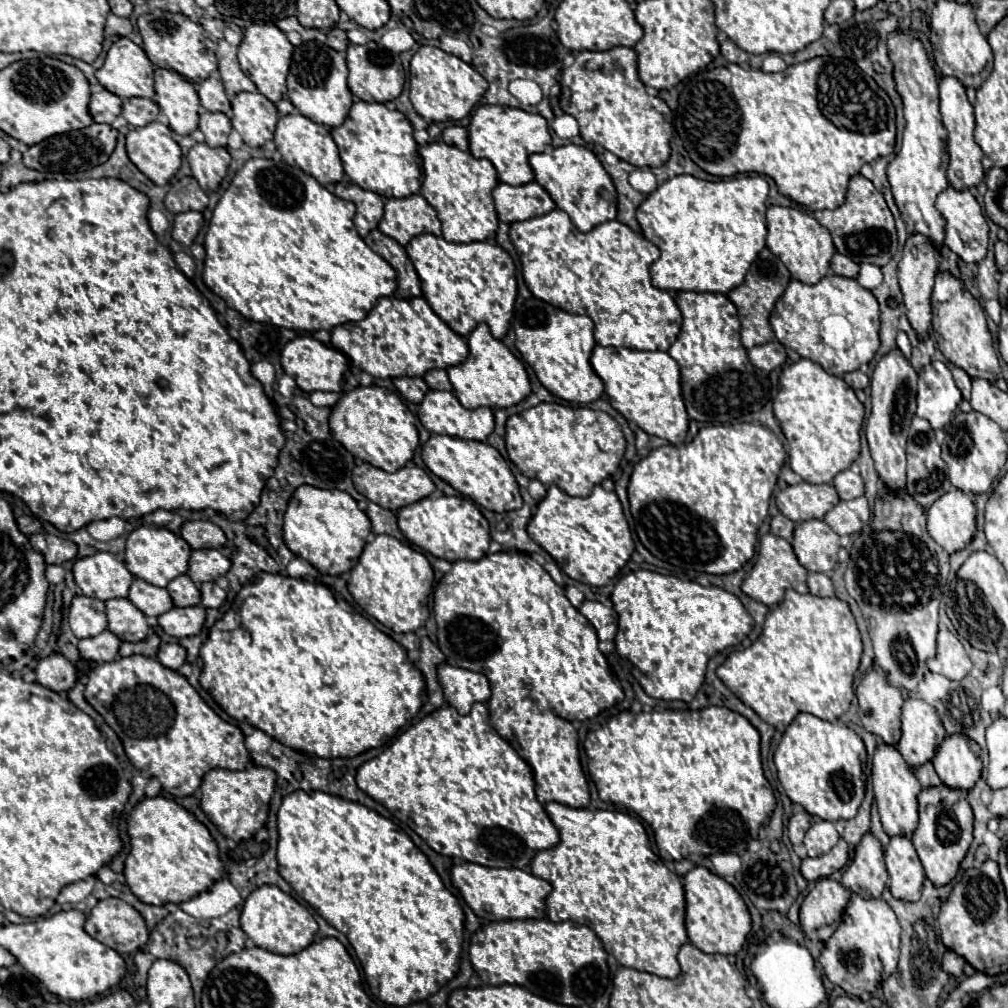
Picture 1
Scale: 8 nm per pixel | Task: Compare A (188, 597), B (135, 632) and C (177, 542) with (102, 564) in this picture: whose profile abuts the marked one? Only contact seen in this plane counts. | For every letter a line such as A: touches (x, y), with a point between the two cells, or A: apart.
A: apart
B: touches (115, 597)
C: touches (127, 567)

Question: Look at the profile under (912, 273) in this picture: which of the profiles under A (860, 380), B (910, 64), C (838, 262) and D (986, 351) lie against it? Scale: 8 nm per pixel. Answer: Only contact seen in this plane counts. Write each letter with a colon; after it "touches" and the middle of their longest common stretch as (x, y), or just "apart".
A: apart
B: touches (926, 239)
C: apart
D: touches (930, 303)

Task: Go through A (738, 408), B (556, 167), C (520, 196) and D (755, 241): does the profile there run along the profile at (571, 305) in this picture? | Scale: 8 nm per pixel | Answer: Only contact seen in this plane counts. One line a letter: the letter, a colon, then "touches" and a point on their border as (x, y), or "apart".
A: touches (680, 324)
B: touches (576, 226)
C: touches (532, 217)
D: touches (652, 263)

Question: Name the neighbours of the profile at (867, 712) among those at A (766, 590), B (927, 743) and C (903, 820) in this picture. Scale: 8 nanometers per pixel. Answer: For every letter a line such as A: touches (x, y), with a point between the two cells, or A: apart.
A: apart
B: touches (901, 722)
C: touches (887, 744)

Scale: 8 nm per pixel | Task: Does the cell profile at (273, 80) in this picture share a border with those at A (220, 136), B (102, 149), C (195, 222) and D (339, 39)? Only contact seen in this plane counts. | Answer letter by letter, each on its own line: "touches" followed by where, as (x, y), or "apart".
A: apart
B: apart
C: apart
D: apart

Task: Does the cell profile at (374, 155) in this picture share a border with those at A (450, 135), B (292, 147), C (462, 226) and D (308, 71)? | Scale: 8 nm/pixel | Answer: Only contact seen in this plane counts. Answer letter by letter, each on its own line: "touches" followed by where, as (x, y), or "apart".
A: apart
B: touches (338, 152)
C: touches (421, 169)
D: touches (346, 118)

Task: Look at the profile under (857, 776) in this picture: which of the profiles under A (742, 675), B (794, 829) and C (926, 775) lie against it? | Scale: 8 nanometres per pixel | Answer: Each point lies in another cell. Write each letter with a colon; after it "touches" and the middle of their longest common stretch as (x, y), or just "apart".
A: touches (812, 715)
B: touches (807, 811)
C: apart

